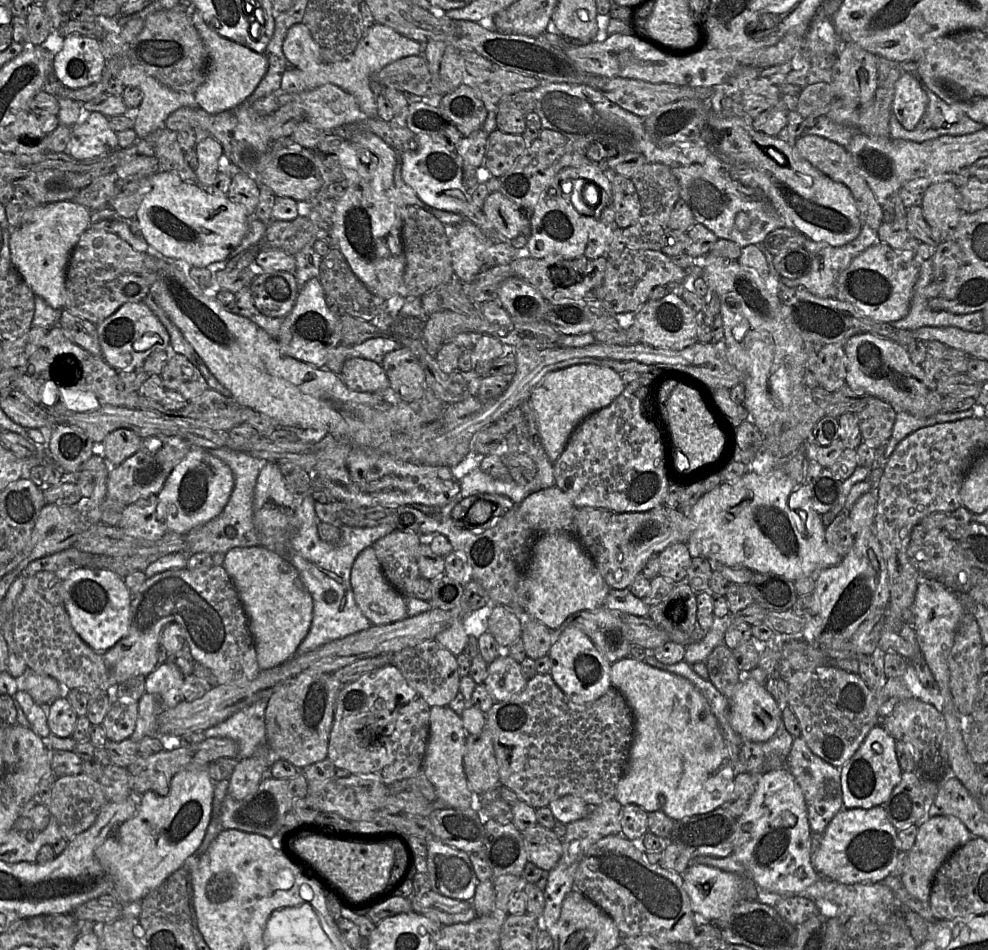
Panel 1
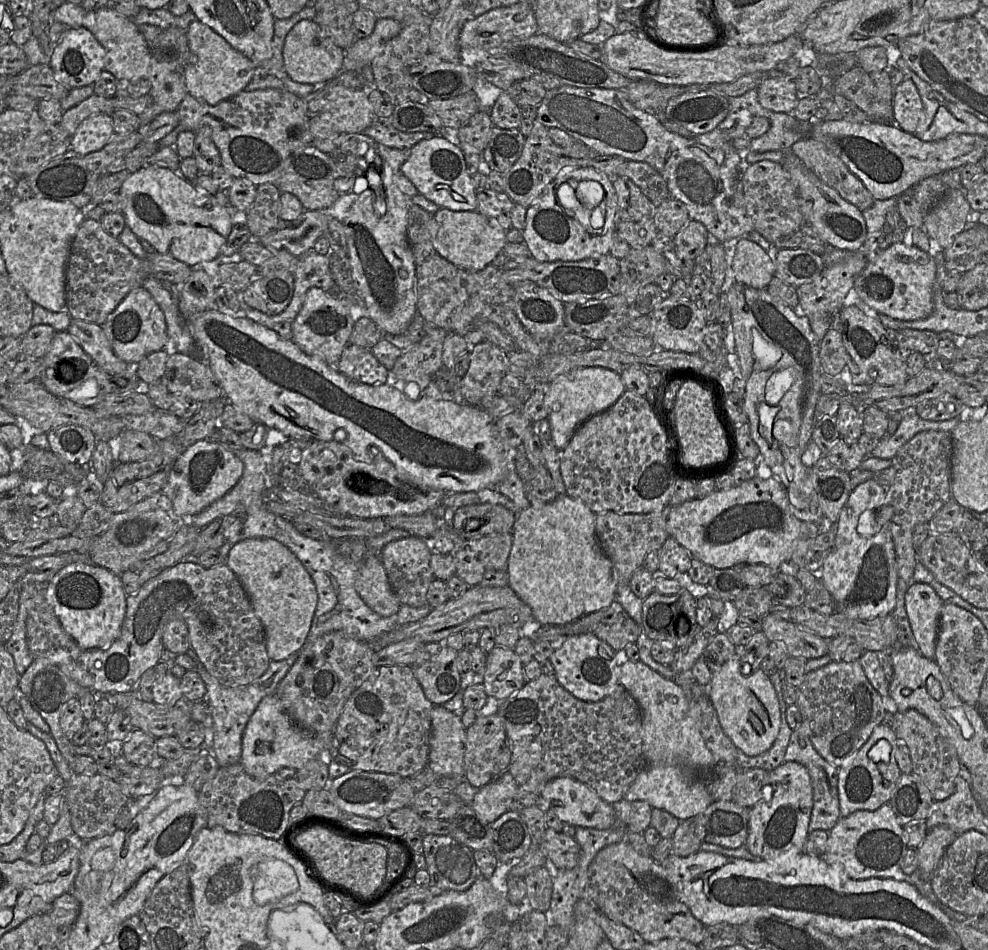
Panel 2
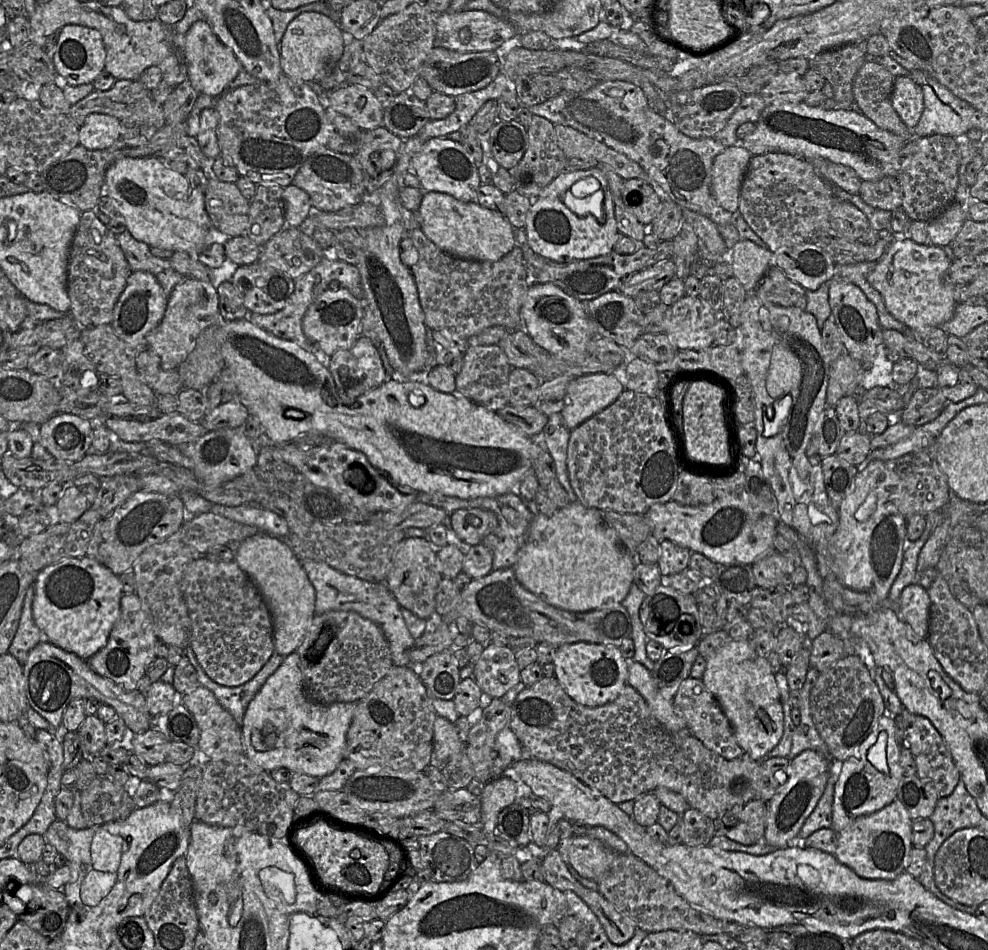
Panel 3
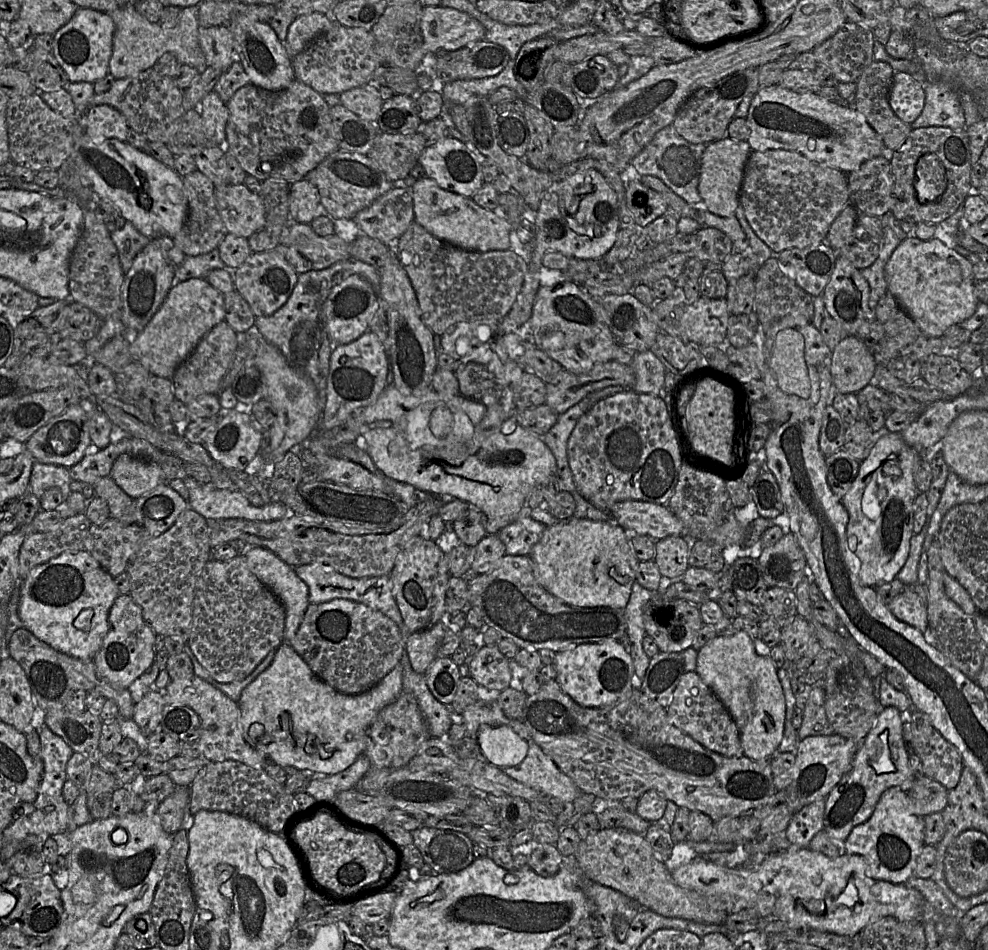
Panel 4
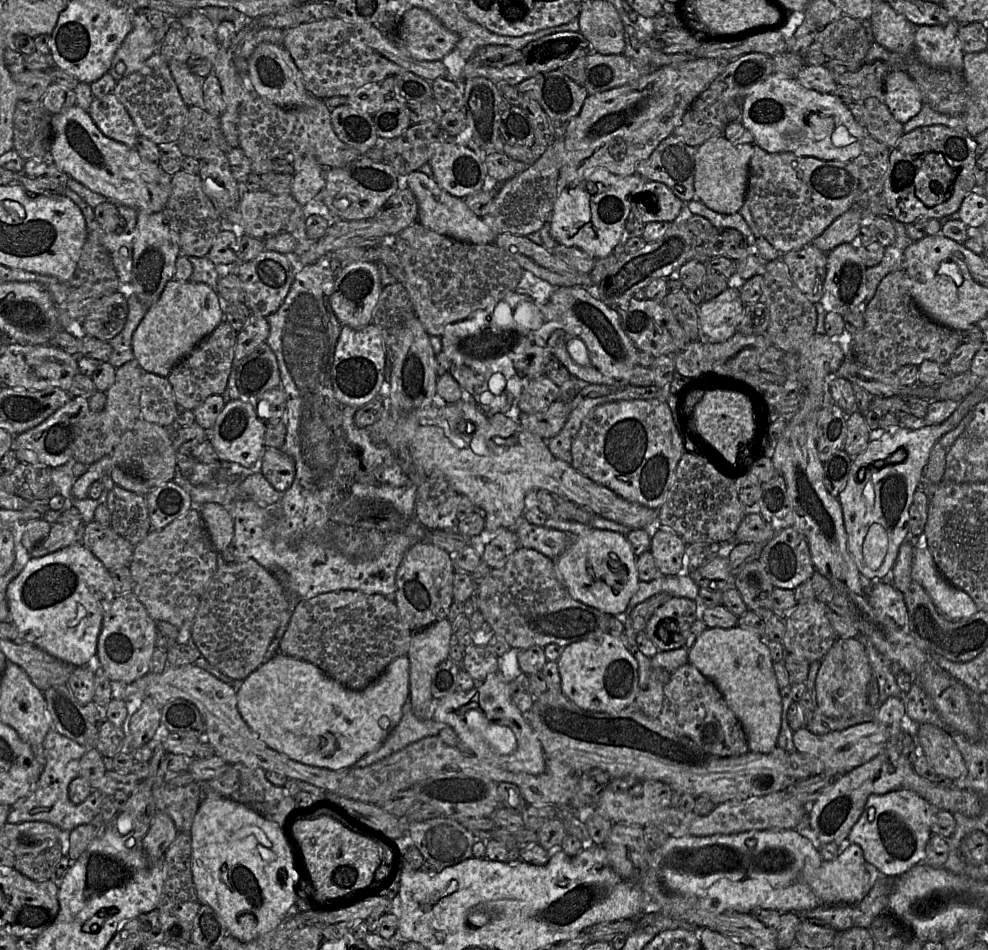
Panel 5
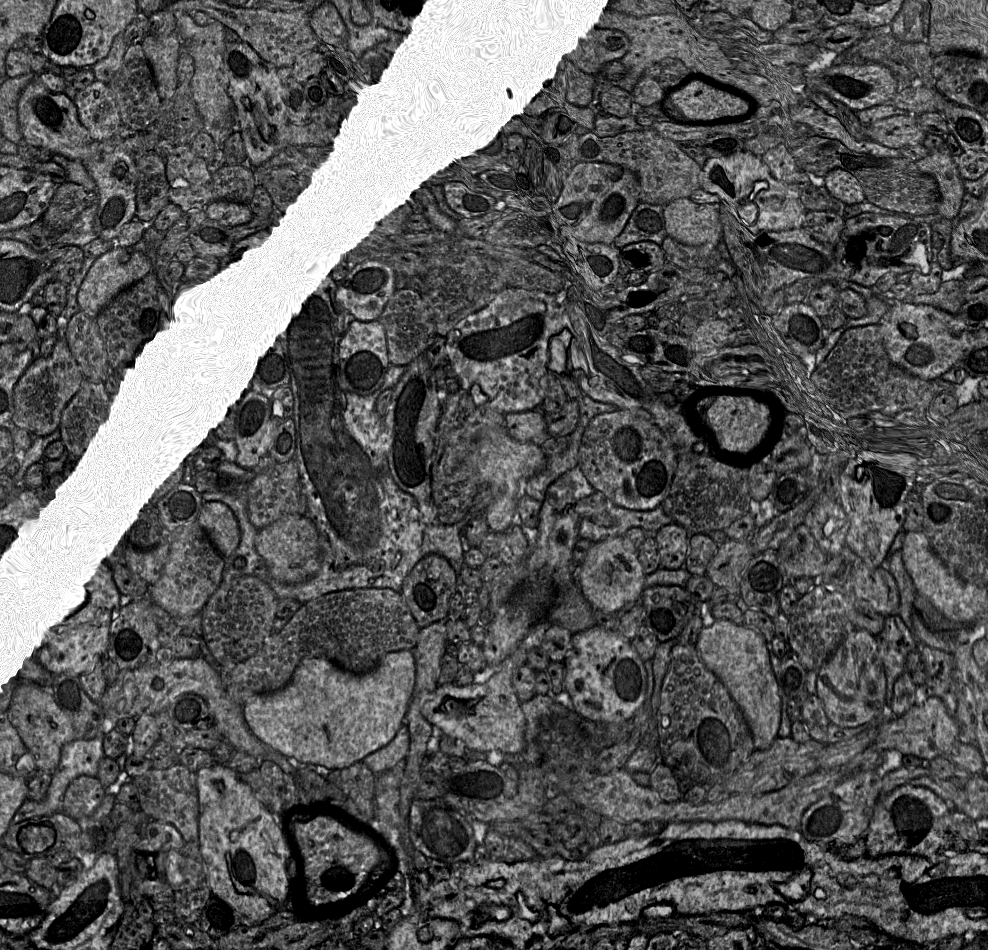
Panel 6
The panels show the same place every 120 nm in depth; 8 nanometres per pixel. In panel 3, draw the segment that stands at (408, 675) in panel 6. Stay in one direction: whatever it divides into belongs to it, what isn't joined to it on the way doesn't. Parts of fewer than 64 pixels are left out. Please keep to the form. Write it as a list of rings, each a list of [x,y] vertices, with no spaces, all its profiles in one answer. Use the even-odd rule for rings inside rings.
[[[296,652],[287,655],[250,701],[243,718],[245,755],[267,772],[287,768],[321,778],[345,758],[346,735],[356,703],[320,704],[308,697]]]

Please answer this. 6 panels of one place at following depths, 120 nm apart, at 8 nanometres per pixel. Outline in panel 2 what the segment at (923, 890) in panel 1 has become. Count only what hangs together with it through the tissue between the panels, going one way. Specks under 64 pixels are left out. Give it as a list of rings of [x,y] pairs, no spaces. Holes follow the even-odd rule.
[[[937,826],[928,831],[921,845],[916,849],[918,872],[930,879],[947,847],[955,840],[956,834],[946,826]]]

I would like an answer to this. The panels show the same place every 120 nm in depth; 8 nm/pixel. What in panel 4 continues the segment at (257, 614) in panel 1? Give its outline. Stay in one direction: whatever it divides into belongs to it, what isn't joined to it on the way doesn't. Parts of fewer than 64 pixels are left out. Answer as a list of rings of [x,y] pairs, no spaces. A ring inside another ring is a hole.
[[[248,546],[243,553],[249,569],[266,585],[279,599],[285,608],[285,628],[283,642],[289,643],[297,633],[305,611],[310,604],[308,586],[295,573],[294,568],[281,560],[267,548]]]

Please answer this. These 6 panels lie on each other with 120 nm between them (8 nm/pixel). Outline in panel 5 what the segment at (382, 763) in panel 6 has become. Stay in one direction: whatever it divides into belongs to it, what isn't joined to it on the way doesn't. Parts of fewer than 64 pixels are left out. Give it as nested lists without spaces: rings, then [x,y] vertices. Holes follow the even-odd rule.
[[[409,698],[403,706],[403,715],[388,738],[375,751],[364,755],[352,767],[363,768],[372,765],[408,745],[427,736],[438,736],[447,725],[433,719],[420,720],[412,712]]]

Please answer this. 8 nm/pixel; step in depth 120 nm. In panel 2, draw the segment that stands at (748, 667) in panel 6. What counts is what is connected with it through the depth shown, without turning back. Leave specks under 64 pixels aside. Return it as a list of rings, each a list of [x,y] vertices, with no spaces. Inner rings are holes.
[[[735,653],[717,672],[712,673],[710,684],[704,687],[707,687],[723,731],[740,752],[754,757],[771,748],[780,731],[781,712],[769,676],[760,668],[744,675],[740,657]]]

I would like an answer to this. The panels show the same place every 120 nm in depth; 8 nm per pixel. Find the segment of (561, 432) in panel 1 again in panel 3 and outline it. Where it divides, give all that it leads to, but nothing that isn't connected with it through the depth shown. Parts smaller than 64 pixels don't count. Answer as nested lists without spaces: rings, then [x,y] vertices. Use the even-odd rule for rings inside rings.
[[[617,371],[586,374],[573,378],[560,411],[565,426],[573,430],[594,414],[611,405],[624,390]]]

